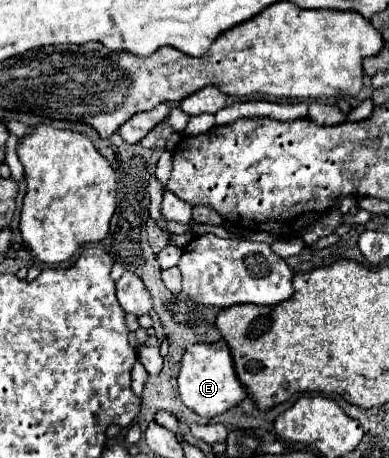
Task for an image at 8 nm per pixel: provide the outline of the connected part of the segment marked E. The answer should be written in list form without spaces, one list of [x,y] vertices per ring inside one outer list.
[[[224,339],[212,343],[194,343],[188,349],[184,349],[180,359],[178,387],[184,405],[202,417],[216,417],[236,407],[246,397],[246,391],[242,389],[242,383],[234,373],[230,349]]]

